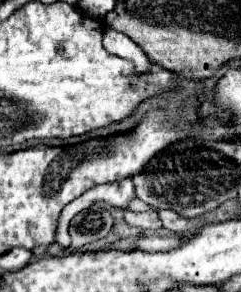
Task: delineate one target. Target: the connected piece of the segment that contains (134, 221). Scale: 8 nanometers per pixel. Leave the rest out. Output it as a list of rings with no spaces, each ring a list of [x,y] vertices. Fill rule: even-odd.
[[[125,211],[125,221],[133,227],[139,229],[159,229],[161,227],[161,219],[157,215],[157,211],[145,211],[145,213],[133,213],[133,211]]]

